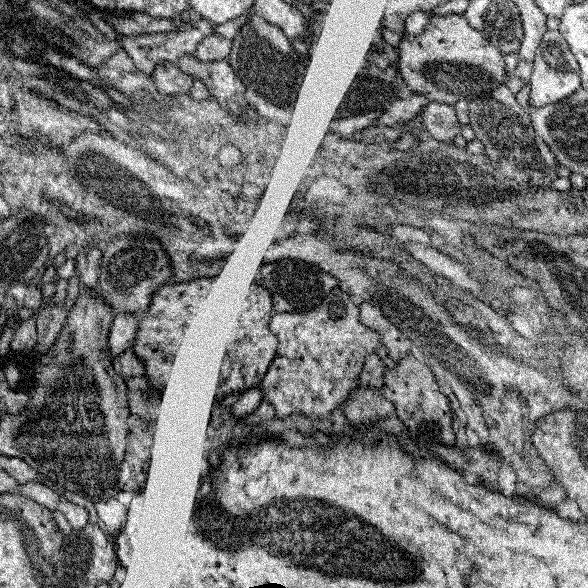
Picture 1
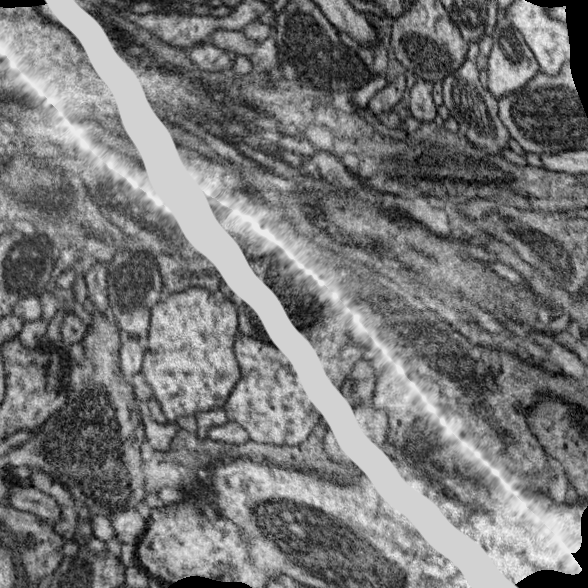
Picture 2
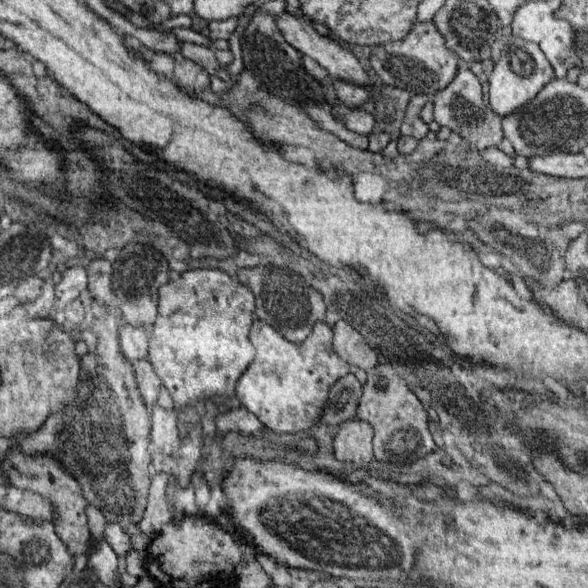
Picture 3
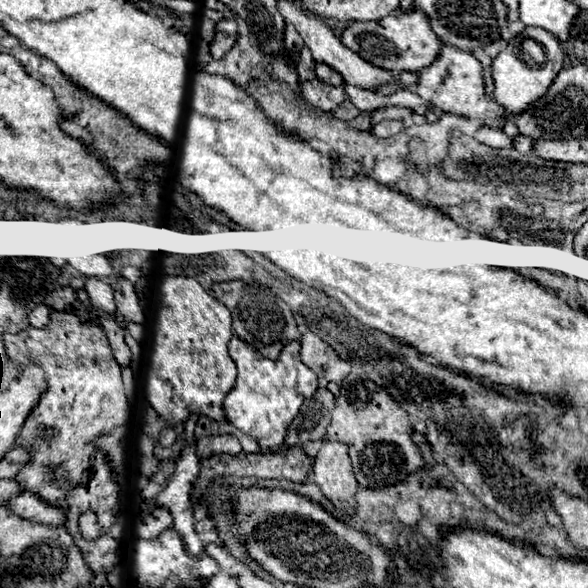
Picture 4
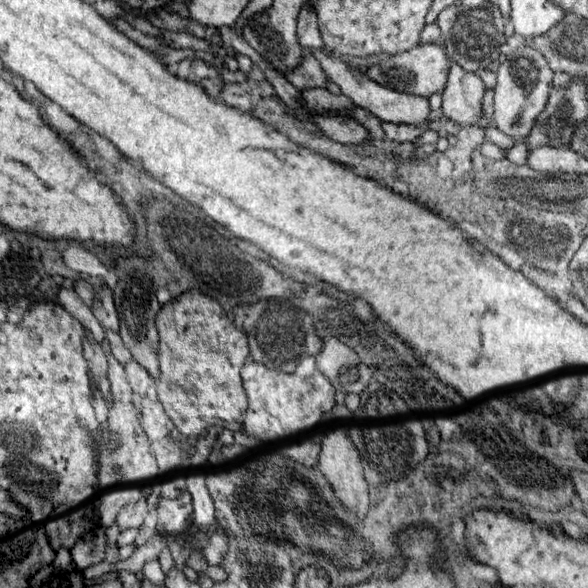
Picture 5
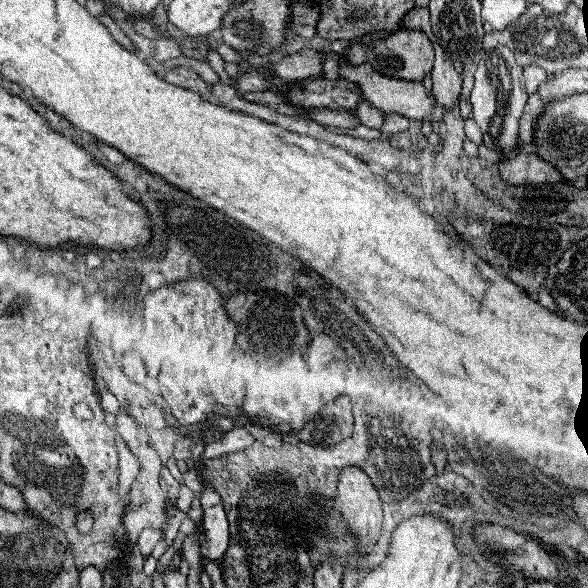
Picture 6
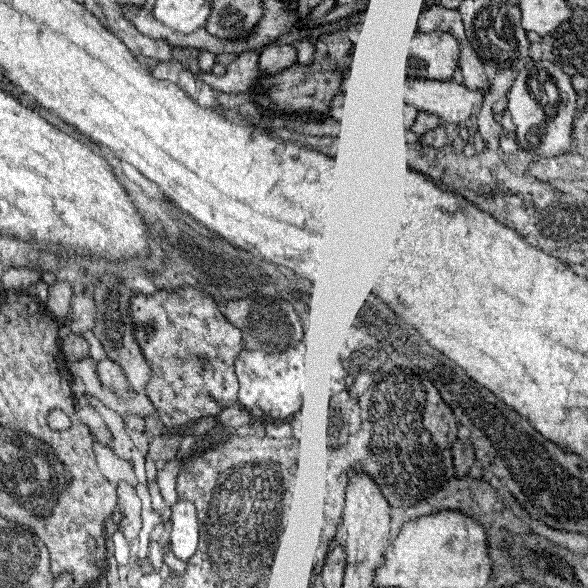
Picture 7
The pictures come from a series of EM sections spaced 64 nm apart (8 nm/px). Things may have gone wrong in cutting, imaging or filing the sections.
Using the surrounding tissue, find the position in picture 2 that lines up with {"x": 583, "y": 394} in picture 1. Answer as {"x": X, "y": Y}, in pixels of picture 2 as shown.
{"x": 567, "y": 364}

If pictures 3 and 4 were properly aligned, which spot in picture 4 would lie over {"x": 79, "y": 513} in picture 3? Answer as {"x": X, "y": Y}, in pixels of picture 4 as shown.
{"x": 106, "y": 518}

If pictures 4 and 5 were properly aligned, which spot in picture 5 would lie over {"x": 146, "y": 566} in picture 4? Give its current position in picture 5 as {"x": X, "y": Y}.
{"x": 167, "y": 524}

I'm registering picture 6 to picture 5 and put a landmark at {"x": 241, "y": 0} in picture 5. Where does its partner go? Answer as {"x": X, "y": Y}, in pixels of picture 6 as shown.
{"x": 225, "y": 5}

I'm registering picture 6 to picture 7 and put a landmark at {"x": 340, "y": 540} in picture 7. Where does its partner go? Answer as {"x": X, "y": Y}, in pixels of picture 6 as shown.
{"x": 335, "y": 540}

